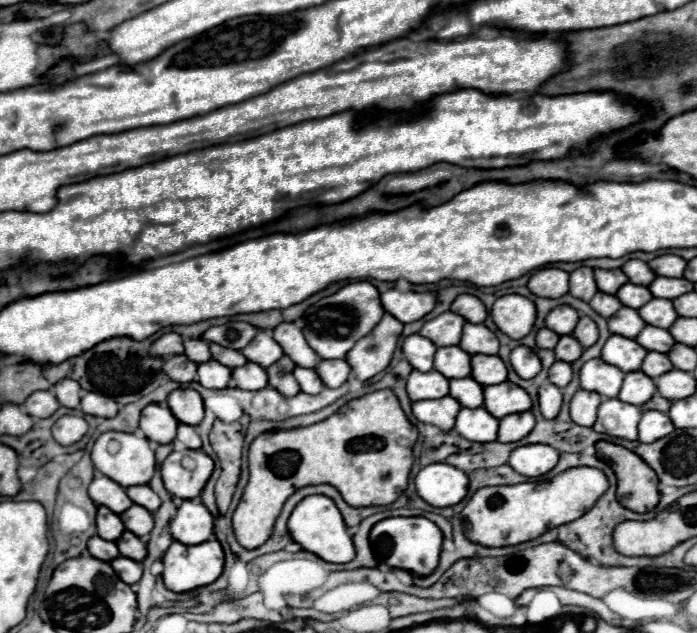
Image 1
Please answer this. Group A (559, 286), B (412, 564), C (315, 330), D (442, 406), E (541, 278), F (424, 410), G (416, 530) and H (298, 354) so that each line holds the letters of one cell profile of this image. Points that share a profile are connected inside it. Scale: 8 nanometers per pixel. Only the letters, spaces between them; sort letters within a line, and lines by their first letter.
A E
B G
C
D F
H

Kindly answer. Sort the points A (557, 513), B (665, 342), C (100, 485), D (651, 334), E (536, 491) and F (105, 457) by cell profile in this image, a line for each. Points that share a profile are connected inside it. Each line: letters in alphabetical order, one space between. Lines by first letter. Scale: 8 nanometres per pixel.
A E
B D
C
F

